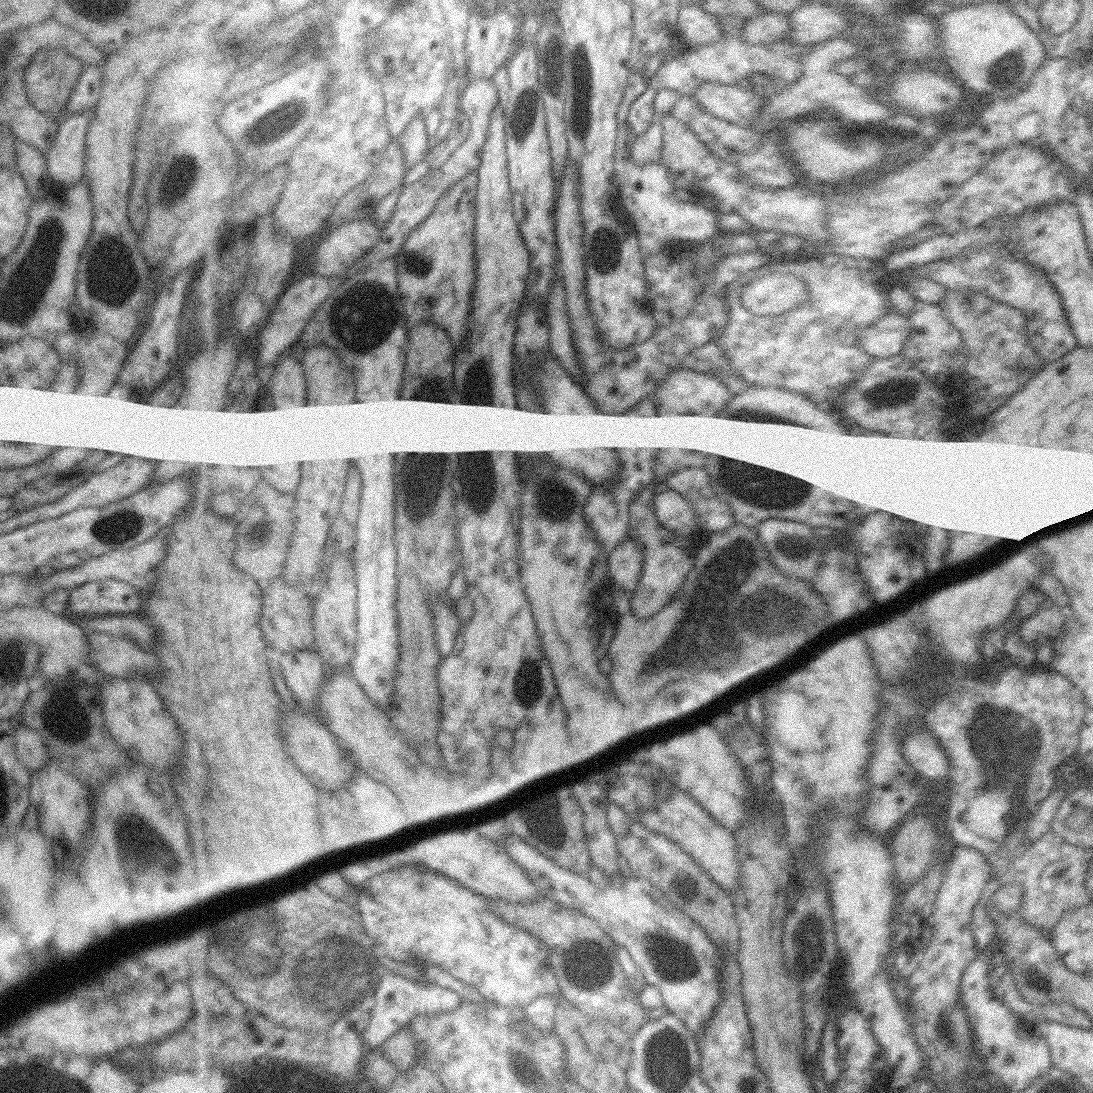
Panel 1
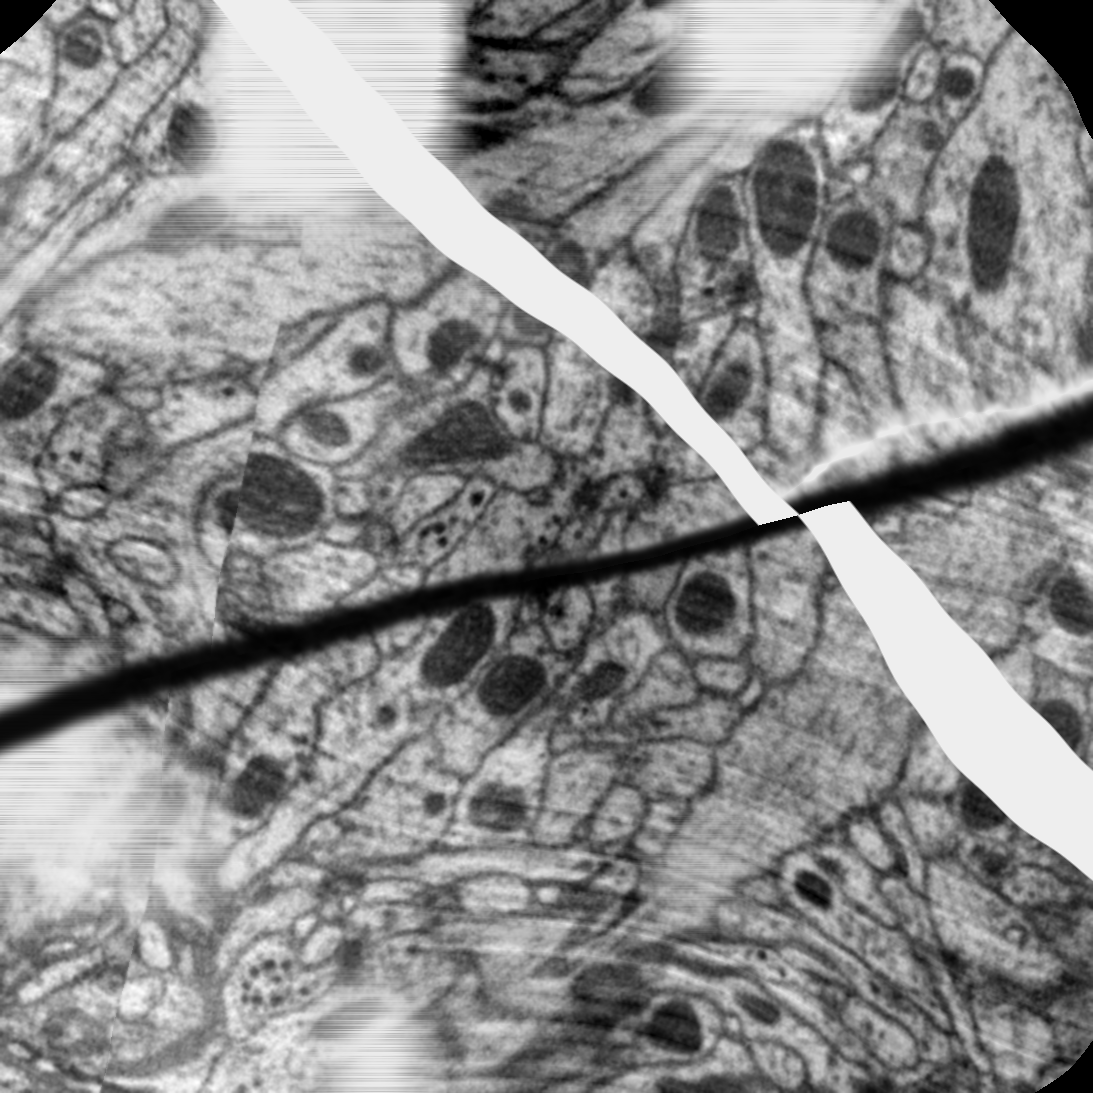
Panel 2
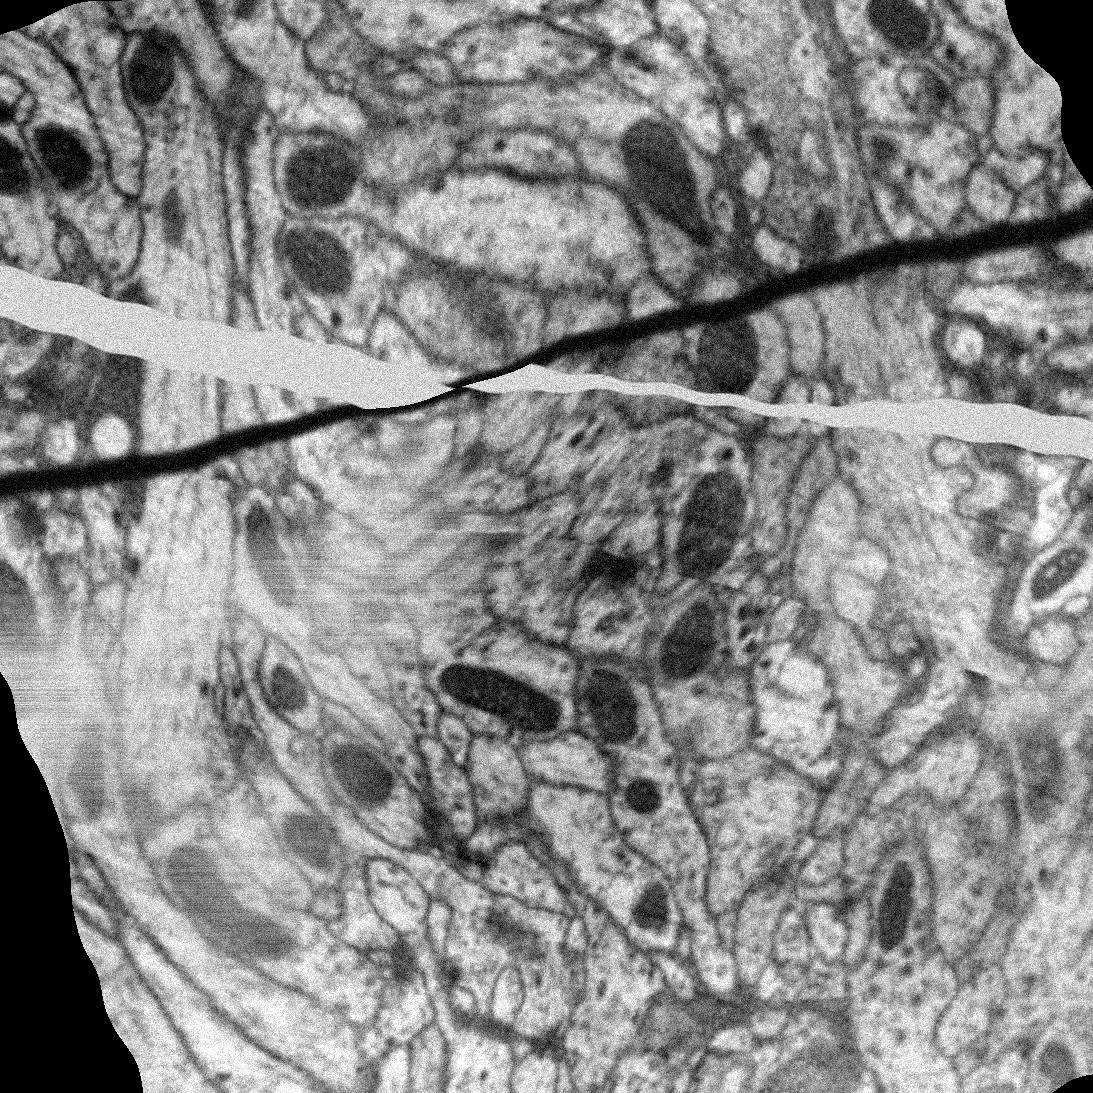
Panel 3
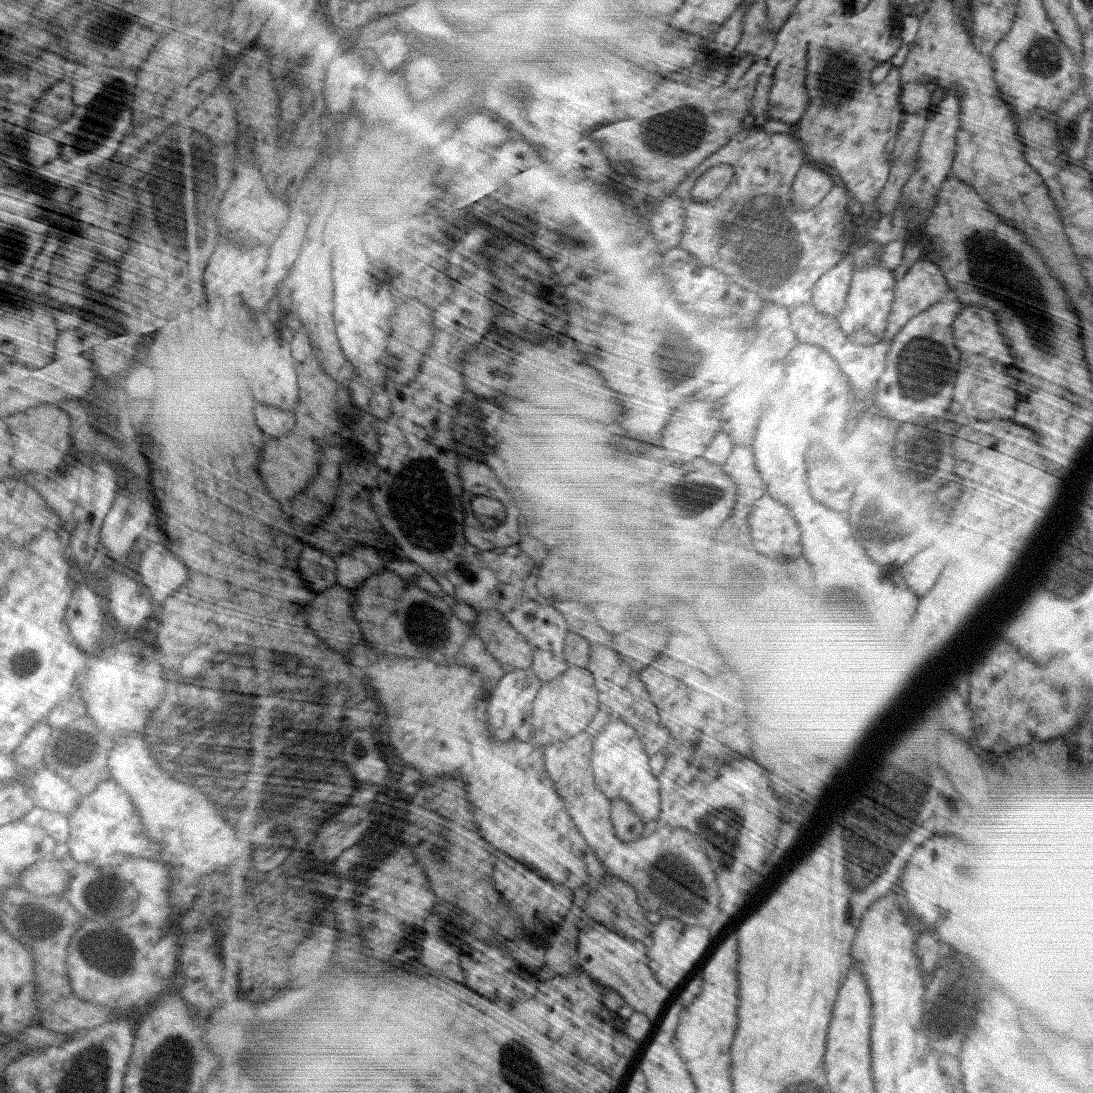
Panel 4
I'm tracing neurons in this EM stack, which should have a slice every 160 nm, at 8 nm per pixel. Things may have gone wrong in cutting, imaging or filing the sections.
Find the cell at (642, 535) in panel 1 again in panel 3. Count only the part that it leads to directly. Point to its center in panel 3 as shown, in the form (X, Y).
(362, 660)

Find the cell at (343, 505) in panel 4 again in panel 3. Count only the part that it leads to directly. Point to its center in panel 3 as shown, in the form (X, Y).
(773, 464)

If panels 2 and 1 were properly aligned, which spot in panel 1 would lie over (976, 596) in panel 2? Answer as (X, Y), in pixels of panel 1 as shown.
(206, 784)

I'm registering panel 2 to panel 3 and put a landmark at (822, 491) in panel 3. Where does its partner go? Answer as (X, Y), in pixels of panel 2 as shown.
(688, 755)

